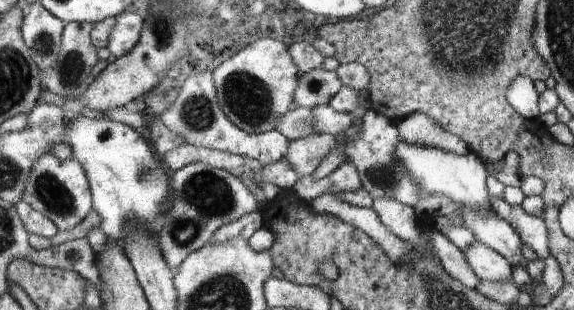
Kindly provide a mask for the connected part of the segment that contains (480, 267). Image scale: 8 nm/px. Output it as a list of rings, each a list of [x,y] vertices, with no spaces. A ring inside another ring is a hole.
[[[473,241],[463,251],[473,273],[482,281],[512,281],[511,264],[494,249]]]

